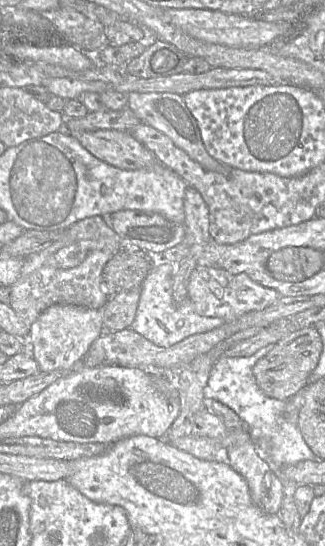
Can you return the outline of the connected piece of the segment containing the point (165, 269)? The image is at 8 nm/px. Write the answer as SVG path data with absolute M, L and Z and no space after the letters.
M154 259L154 266L141 284L140 299L130 328L158 347L172 347L190 336L212 331L226 323L221 318L201 316L188 298L176 305L172 298L176 274L176 264Z

